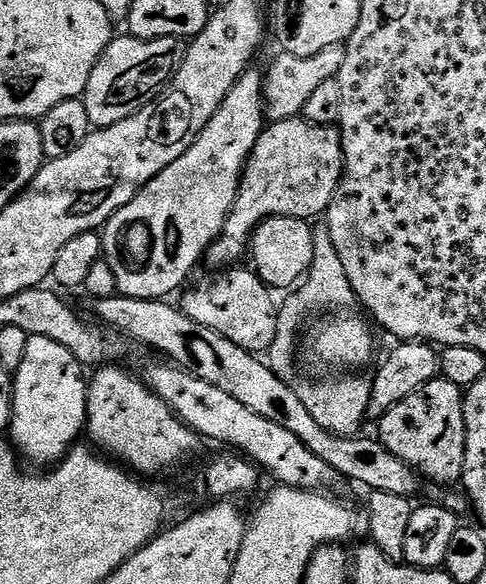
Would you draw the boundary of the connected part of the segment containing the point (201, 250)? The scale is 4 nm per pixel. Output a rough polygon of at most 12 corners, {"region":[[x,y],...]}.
{"region":[[251,67],[103,227],[120,296],[168,298],[223,231],[266,124]]}

